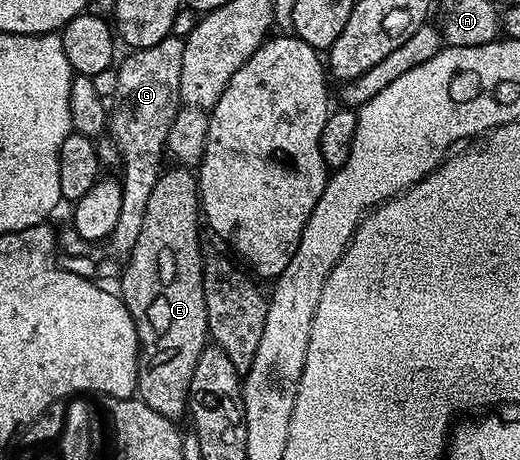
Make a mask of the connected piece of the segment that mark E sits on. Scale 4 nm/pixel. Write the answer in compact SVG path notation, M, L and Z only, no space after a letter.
M173 165L173 168L162 170L161 175L155 181L155 189L151 189L151 197L147 197L147 213L143 213L143 229L139 229L139 241L135 241L135 249L130 253L127 262L124 264L125 272L121 275L121 288L119 294L127 305L127 309L133 318L133 324L137 330L137 342L139 354L137 356L137 390L136 394L155 413L163 413L163 417L174 421L180 420L180 415L186 414L189 406L189 390L191 389L191 377L195 373L195 361L205 351L209 339L209 322L207 321L207 305L205 304L205 267L201 263L201 231L197 226L202 226L203 216L199 206L199 179L188 166Z

